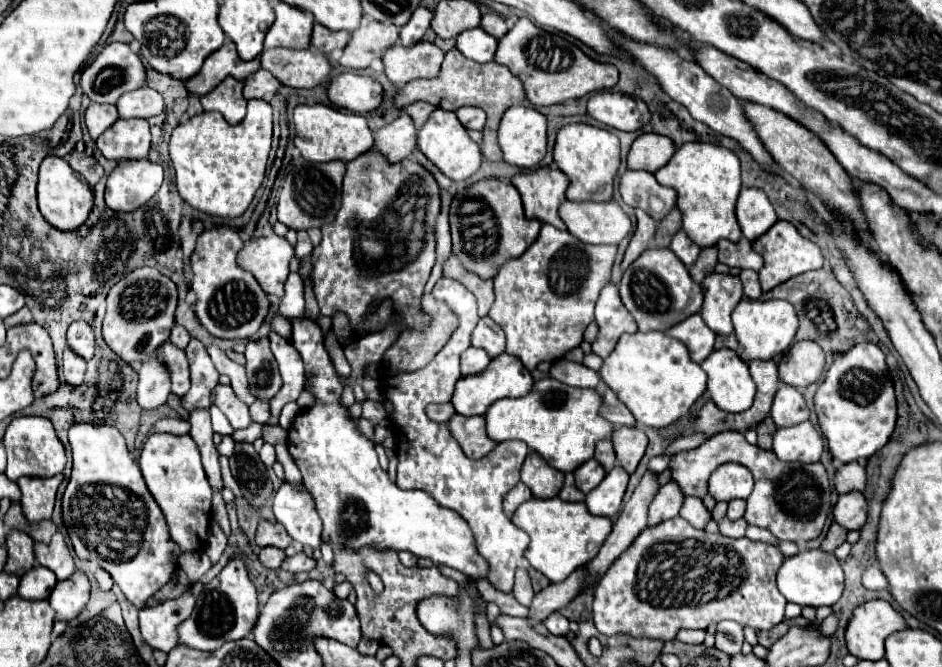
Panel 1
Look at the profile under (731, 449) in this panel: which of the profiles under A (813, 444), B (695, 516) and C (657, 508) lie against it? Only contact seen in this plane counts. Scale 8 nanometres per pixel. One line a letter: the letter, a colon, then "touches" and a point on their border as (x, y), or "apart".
A: touches (791, 461)
B: touches (693, 495)
C: touches (679, 486)

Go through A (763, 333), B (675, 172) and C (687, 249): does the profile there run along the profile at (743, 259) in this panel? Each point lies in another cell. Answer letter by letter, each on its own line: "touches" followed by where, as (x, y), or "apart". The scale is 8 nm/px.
A: apart
B: touches (729, 240)
C: apart

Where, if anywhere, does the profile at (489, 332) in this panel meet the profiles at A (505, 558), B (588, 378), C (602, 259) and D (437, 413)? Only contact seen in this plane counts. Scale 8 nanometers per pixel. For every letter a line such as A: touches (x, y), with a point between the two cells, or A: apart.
A: touches (472, 331)
B: apart
C: touches (501, 328)
D: apart

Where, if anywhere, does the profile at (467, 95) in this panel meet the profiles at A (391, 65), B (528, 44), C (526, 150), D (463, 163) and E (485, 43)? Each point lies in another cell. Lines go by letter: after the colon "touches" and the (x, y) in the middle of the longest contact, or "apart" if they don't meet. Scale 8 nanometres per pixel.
A: touches (426, 78)
B: touches (513, 73)
C: touches (498, 128)
D: touches (481, 151)
E: touches (470, 58)

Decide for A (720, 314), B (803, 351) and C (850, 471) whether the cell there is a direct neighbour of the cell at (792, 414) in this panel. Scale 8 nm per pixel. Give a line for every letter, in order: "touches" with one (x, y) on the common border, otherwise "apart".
A: apart
B: touches (792, 385)
C: apart

